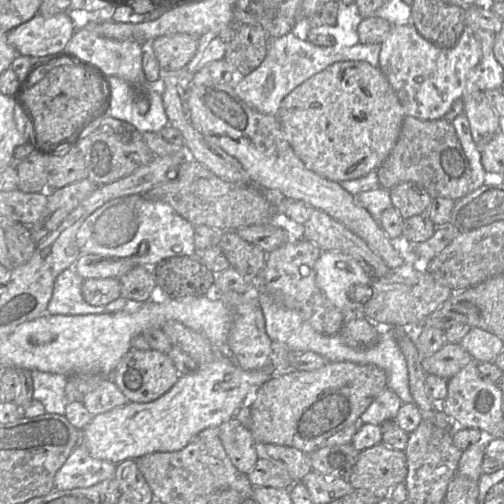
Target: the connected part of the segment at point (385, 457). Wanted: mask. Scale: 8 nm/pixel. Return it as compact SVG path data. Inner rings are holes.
M382 442L359 452L348 481L354 490L363 489L372 492L378 498L389 496L391 490L407 475L407 460L405 452L386 446Z

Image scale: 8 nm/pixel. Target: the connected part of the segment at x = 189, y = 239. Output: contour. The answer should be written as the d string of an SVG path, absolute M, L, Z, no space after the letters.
M132 194L96 209L78 229L76 242L82 254L132 258L135 265L152 267L166 258L194 254L194 229L169 204Z

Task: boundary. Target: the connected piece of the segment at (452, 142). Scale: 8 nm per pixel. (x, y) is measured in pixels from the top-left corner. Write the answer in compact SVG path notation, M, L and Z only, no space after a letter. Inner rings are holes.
M405 115L398 140L389 156L376 170L379 186L386 189L407 181L417 182L432 198L446 197L457 200L469 193L472 172L456 131L443 118L420 120Z

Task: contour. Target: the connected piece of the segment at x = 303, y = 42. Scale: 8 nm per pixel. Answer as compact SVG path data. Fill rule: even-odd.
M290 31L284 36L270 38L267 55L250 74L240 76L233 85L236 94L250 107L267 115L276 116L282 100L297 86L339 61L365 61L379 67L381 43L357 43L352 46L335 44L329 47L310 43L304 32Z

